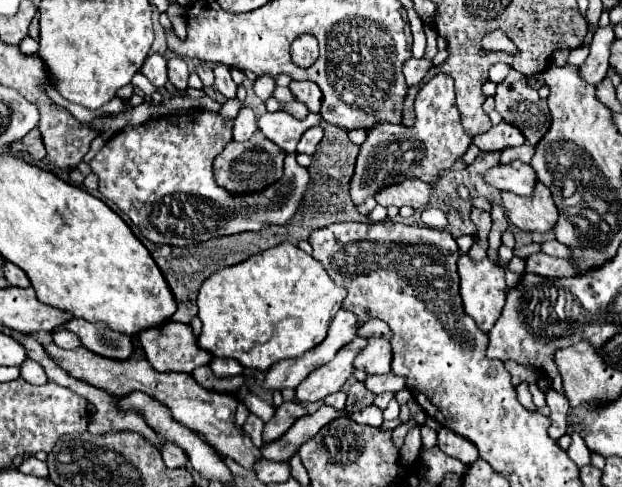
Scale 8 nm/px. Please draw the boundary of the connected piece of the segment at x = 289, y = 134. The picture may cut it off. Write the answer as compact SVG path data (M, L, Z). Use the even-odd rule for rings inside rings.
M266 111L258 119L258 129L264 133L264 137L274 141L278 147L282 147L290 155L290 153L296 153L296 145L302 133L308 127L317 126L320 123L322 123L320 113L310 113L304 121L300 121L286 111L276 111L276 113Z

